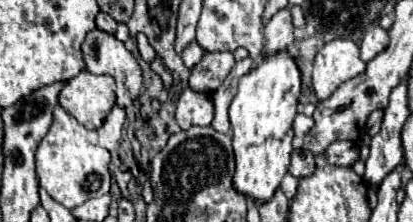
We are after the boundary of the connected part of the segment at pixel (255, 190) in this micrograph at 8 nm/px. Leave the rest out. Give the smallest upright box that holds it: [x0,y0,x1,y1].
[229,53,301,205]

